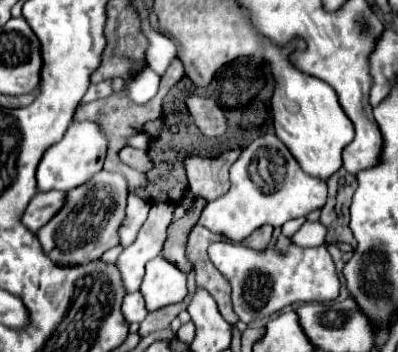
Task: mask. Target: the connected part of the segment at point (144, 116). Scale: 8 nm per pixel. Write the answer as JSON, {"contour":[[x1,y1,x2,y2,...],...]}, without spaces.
{"contour":[[113,94,109,98,103,98,103,100,95,100,95,102,89,102,89,104,83,104,77,108,77,114,75,114,75,120,95,120,95,122,101,122,107,138,109,138,109,160,113,162,113,170,115,172,123,172,125,176,129,166,121,164,119,160,119,150,127,146,127,136,133,136,137,132,143,132,143,126,149,122,149,120,155,120,155,118,161,118,161,106,163,104,145,104,145,106,139,106,135,102,131,102,127,96,123,94]]}

